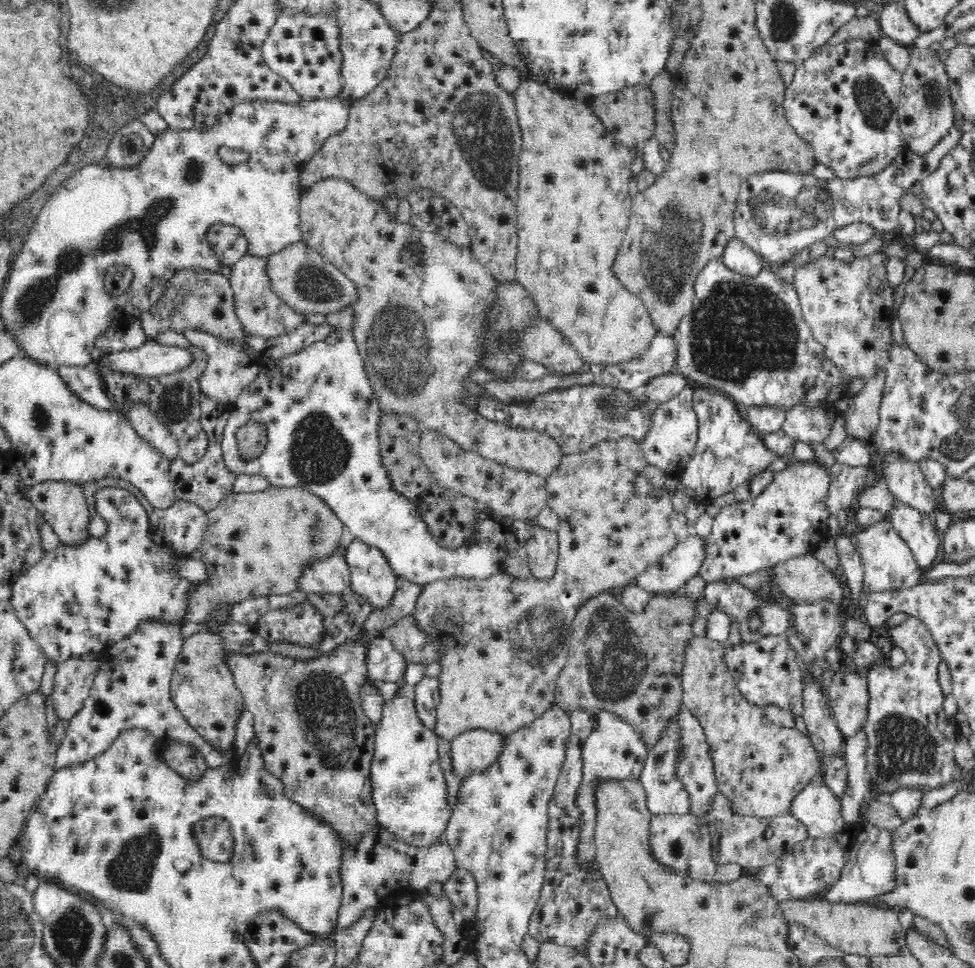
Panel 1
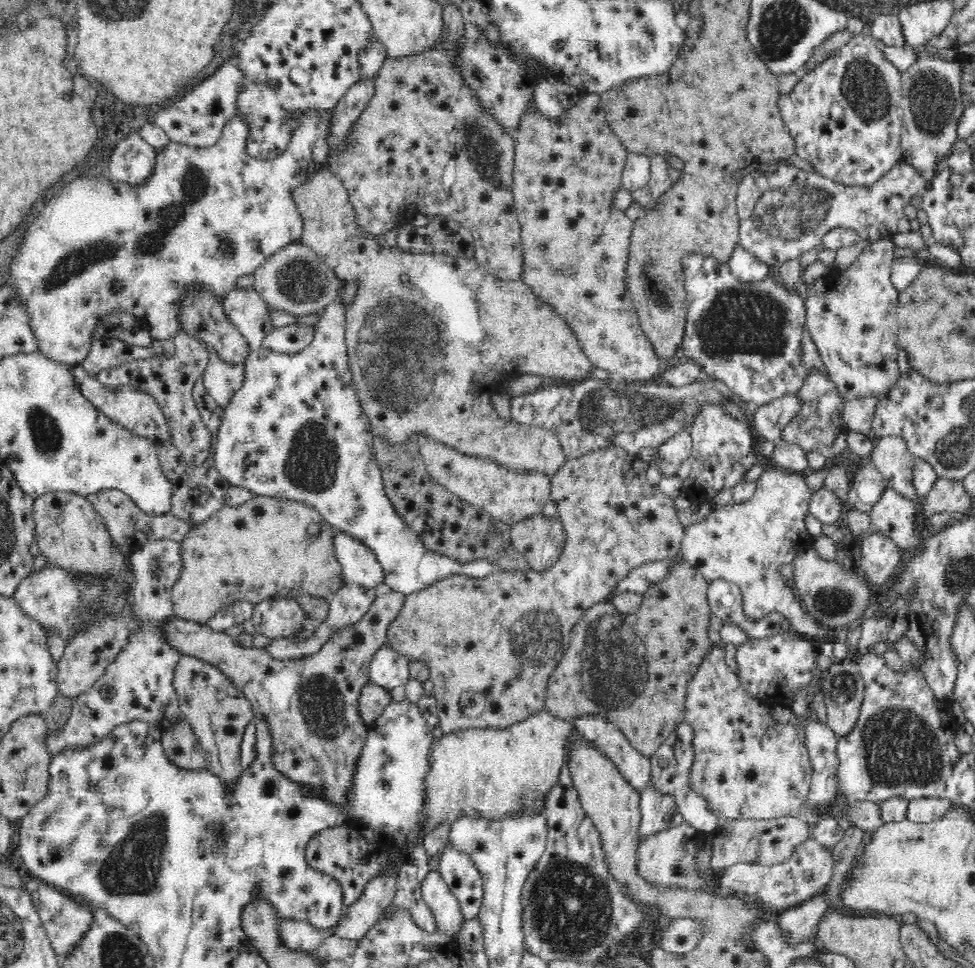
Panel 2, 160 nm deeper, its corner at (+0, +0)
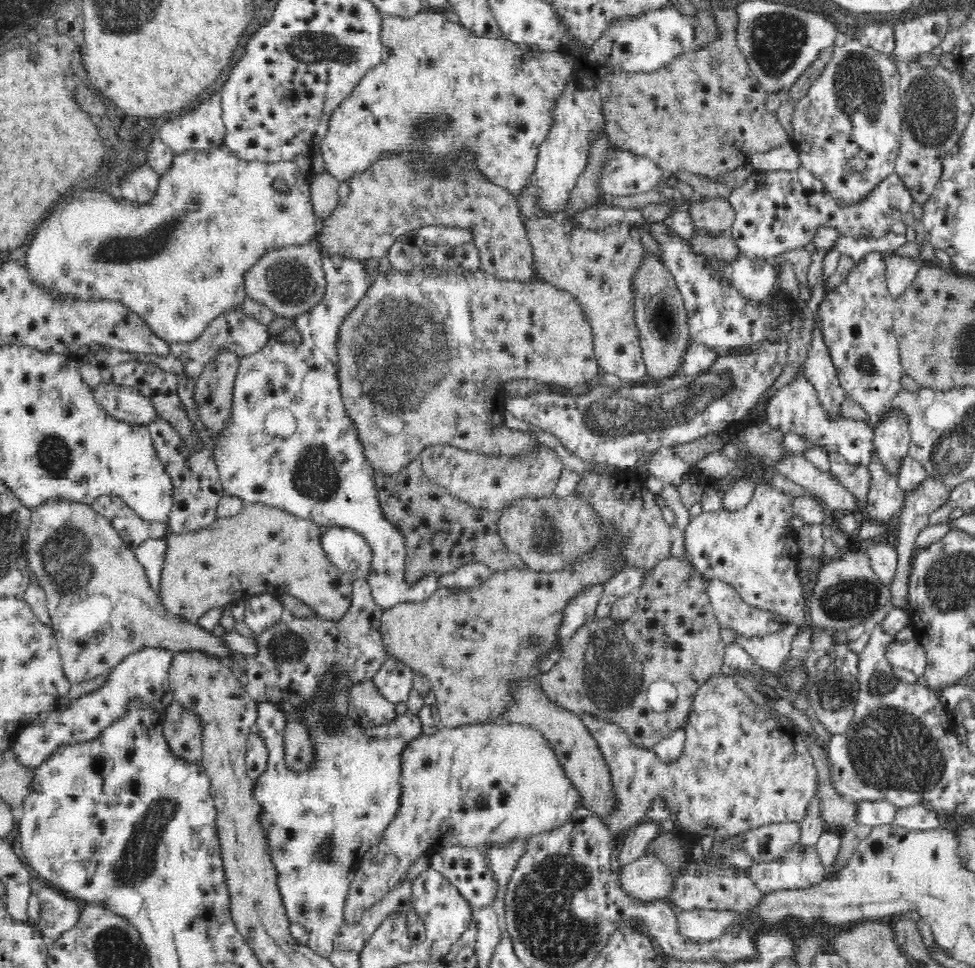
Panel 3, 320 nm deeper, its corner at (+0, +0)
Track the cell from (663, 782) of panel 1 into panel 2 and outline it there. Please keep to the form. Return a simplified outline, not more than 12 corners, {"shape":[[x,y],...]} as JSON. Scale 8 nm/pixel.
{"shape":[[641,788],[640,840],[681,821],[674,795]]}

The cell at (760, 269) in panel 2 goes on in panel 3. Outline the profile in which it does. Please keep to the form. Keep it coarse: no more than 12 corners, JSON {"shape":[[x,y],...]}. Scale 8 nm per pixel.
{"shape":[[740,253],[728,268],[742,296],[768,300],[777,279],[769,261]]}

